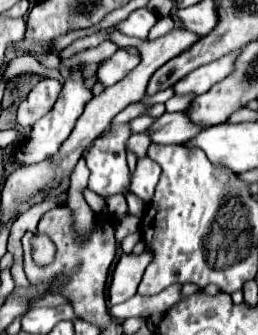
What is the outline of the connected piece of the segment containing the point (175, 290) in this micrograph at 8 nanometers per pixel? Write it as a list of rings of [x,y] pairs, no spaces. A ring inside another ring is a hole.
[[[172,285],[158,295],[134,295],[130,301],[112,306],[109,313],[112,317],[120,317],[120,319],[140,317],[144,313],[148,313],[150,317],[162,315],[164,311],[168,311],[168,307],[180,301],[180,287],[182,285]]]

